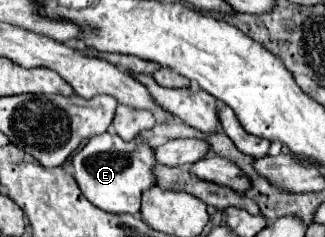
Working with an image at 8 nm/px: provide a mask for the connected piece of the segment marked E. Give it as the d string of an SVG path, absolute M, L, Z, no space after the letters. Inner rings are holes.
M100 134L90 138L90 142L72 158L72 164L74 178L84 196L94 206L112 214L138 214L142 192L156 186L154 148L146 142L138 142L138 138L124 142L118 136Z

